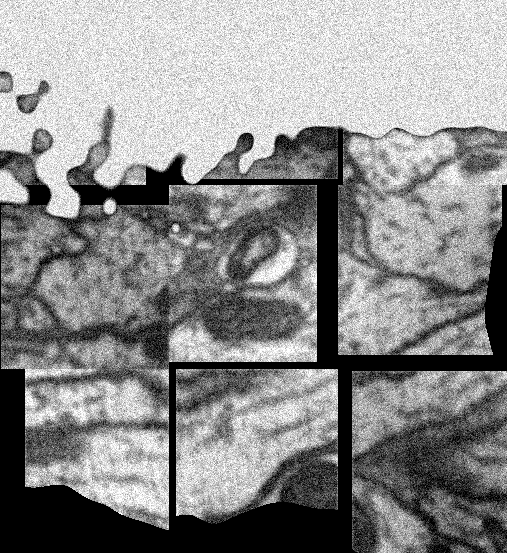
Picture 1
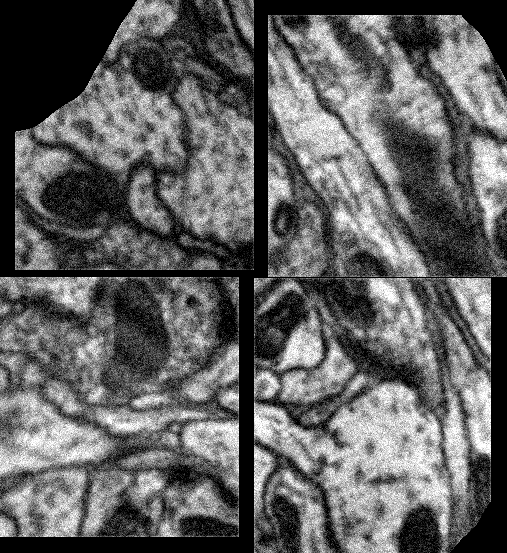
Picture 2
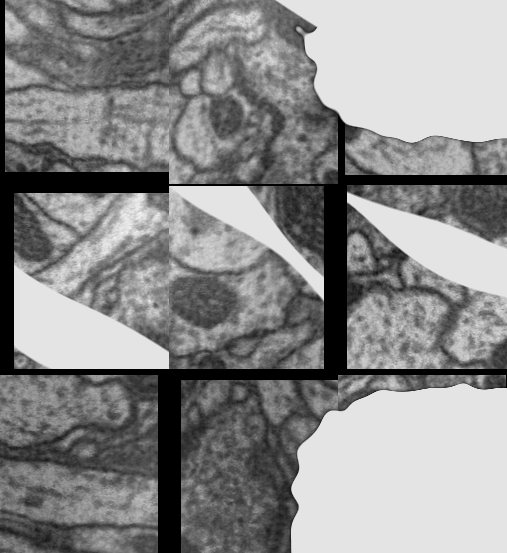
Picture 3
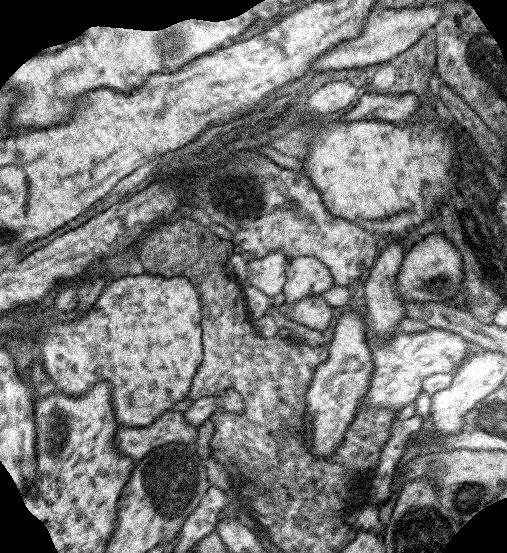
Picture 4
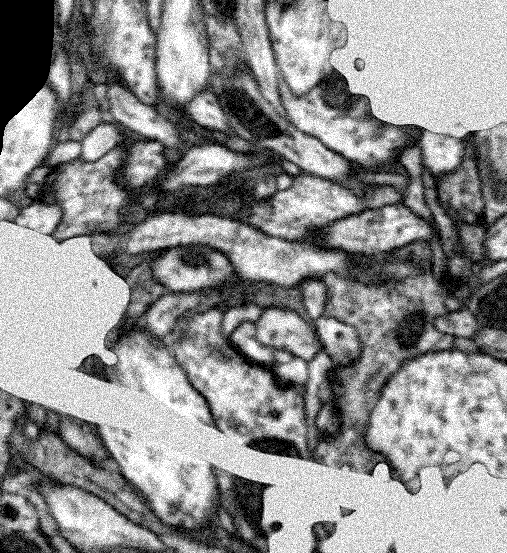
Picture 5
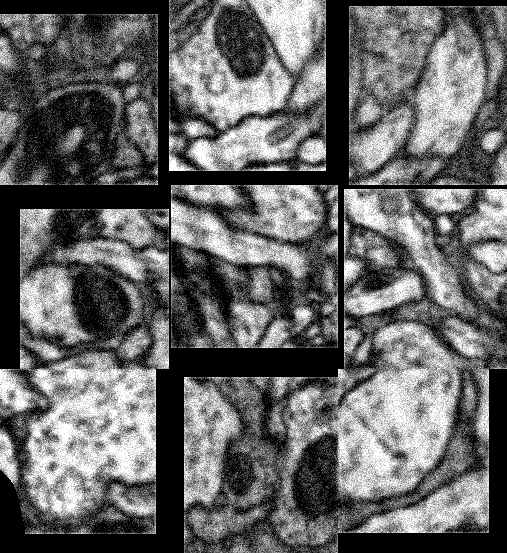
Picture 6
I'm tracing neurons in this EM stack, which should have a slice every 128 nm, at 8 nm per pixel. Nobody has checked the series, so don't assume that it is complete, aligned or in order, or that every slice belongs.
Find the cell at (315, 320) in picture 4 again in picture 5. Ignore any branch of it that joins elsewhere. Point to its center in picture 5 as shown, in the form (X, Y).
(278, 328)

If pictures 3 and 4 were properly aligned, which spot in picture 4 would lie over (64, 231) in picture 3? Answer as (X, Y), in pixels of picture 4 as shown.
(483, 444)

